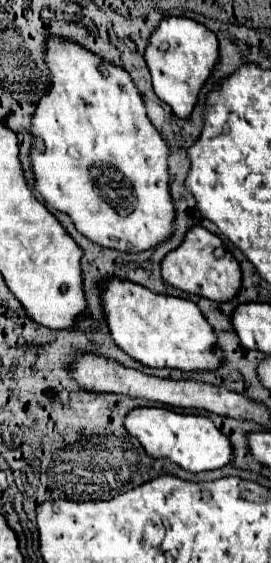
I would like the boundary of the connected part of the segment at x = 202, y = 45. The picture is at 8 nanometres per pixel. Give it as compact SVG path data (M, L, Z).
M166 16L150 34L144 60L148 64L156 96L166 102L176 116L188 118L204 80L218 60L218 40L206 26L192 18Z

